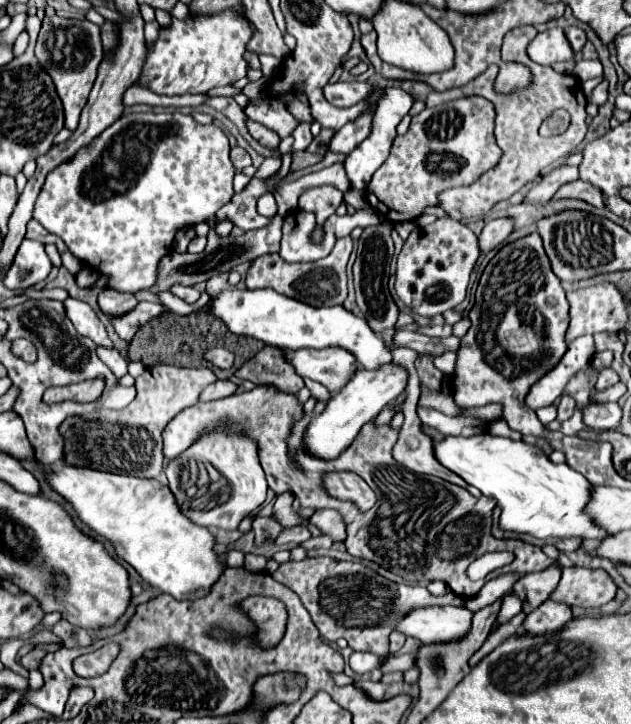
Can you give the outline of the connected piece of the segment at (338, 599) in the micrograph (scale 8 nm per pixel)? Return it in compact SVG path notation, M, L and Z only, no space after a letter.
M308 557L302 561L286 561L282 563L272 577L290 587L300 599L302 605L308 609L314 625L318 627L320 635L328 641L336 641L340 637L344 637L348 641L348 647L352 647L354 651L368 651L374 653L382 659L380 665L386 663L388 657L388 635L394 631L396 621L406 615L412 607L422 607L422 605L462 605L464 599L456 597L452 591L448 591L446 595L432 595L426 587L422 585L406 585L406 583L392 583L384 577L380 577L376 571L368 569L362 563L356 561L336 561L330 557Z

